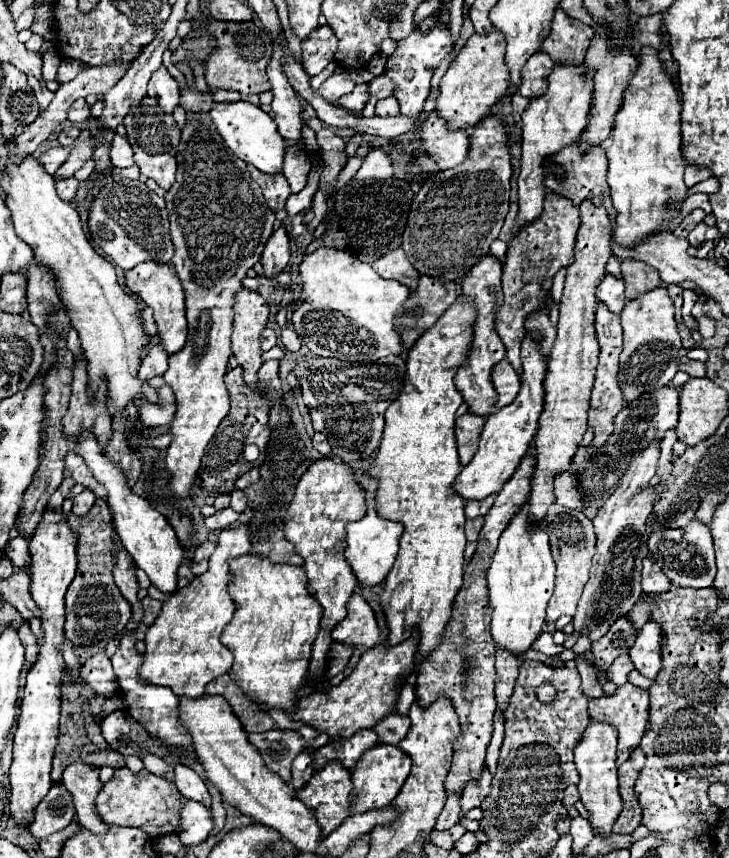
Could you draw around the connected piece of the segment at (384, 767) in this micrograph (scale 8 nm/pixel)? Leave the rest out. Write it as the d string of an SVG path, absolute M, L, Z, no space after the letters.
M375 745L363 753L363 757L357 761L355 771L351 773L353 791L355 791L355 803L351 803L351 815L383 809L391 805L391 801L401 791L407 775L411 771L411 759L393 745Z

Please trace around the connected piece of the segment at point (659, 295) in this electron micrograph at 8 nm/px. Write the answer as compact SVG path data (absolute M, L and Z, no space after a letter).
M657 287L651 289L637 299L625 303L621 311L623 325L623 353L621 353L621 369L619 369L619 385L623 389L625 401L633 401L647 391L659 389L667 385L677 369L677 357L681 345L681 337L675 323L675 305L669 297L667 289Z

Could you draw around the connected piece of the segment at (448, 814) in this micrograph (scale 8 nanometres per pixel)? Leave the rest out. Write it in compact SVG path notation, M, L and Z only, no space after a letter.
M449 795L441 815L437 817L437 823L435 823L435 829L437 831L445 831L445 829L451 829L455 823L459 821L459 795Z

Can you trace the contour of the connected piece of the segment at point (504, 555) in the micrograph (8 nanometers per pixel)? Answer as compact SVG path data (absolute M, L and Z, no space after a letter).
M523 507L499 539L497 553L487 571L489 603L493 609L491 635L497 649L509 651L515 657L531 649L535 639L545 631L545 609L553 593L555 563L549 549L549 539L543 527L531 527L527 509Z

